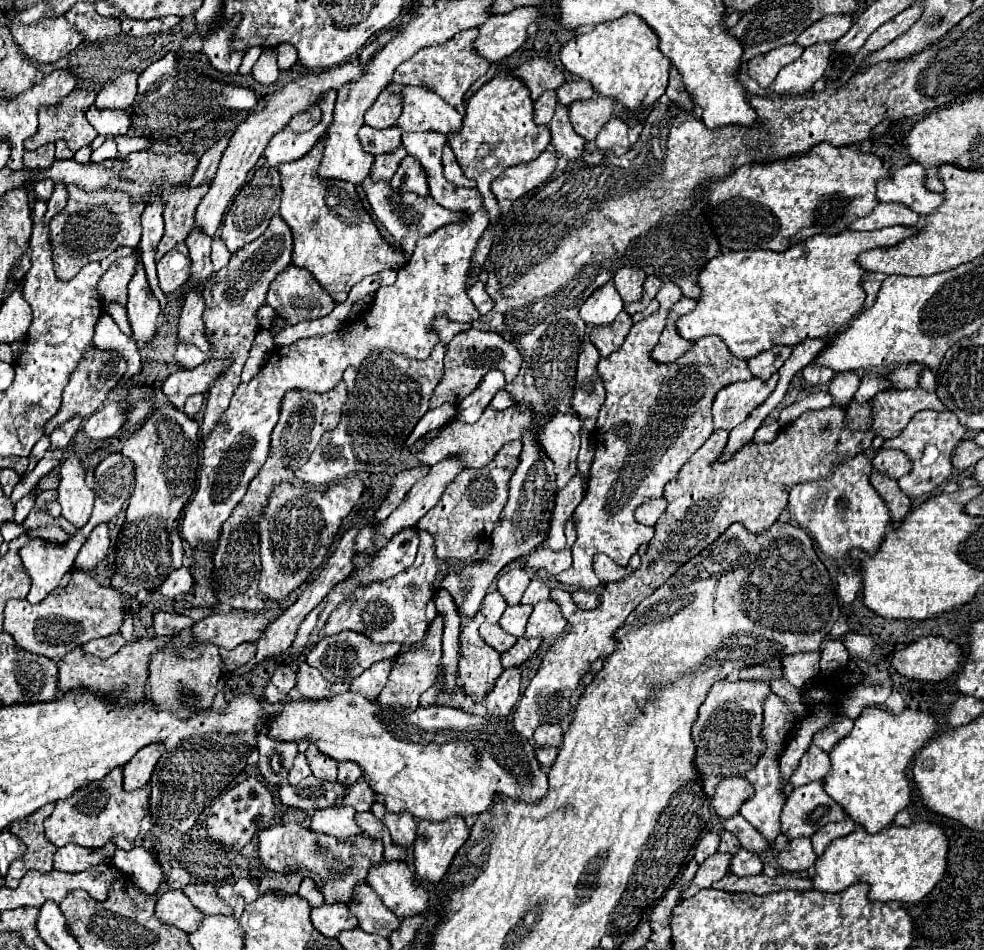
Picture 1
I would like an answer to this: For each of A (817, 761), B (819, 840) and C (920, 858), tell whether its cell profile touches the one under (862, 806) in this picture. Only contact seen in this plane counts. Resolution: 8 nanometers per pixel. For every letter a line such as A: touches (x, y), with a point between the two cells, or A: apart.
A: touches (830, 767)
B: touches (852, 820)
C: touches (875, 832)

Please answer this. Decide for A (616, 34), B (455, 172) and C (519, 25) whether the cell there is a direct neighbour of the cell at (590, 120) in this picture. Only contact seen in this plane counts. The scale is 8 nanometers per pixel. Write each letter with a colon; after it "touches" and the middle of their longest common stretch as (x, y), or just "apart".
A: touches (613, 97)
B: apart
C: apart

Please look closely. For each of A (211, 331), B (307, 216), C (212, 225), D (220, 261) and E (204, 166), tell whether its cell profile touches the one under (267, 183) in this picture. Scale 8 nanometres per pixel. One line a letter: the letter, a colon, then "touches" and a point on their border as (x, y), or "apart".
A: touches (255, 238)
B: touches (280, 188)
C: touches (234, 195)
D: touches (226, 245)
E: apart

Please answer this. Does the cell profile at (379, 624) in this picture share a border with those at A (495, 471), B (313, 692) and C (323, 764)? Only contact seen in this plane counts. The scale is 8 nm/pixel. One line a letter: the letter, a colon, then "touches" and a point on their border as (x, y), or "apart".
A: touches (433, 540)
B: apart
C: apart

